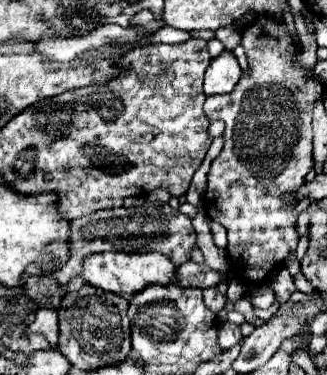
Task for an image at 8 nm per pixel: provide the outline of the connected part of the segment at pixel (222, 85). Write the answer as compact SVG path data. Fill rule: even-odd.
M222 51L216 59L212 59L210 67L206 69L204 93L206 95L230 93L236 87L240 75L242 75L242 71L240 71L240 65L238 65L234 53Z

